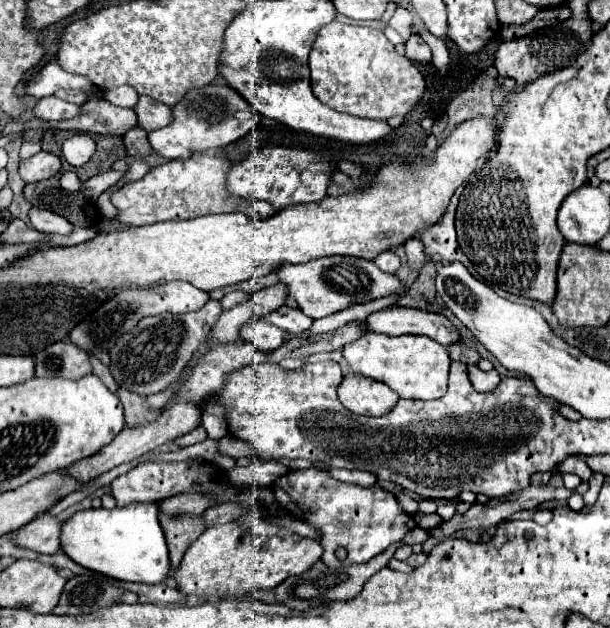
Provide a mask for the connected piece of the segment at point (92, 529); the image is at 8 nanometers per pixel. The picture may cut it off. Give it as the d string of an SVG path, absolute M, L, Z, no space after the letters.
M135 503L115 509L87 509L63 523L61 549L81 567L119 581L165 583L171 573L169 549L157 519L157 503Z

